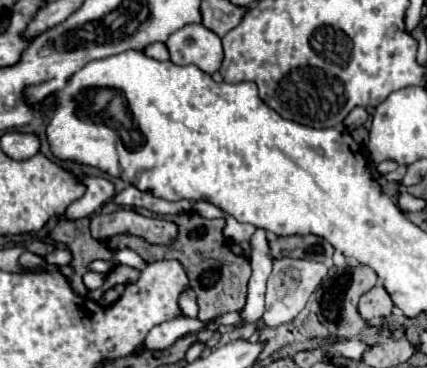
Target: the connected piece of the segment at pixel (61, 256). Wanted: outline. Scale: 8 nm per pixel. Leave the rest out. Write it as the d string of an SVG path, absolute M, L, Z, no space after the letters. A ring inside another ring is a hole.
M57 245L55 251L51 251L47 255L49 263L55 263L59 265L59 269L65 273L65 275L71 275L71 269L69 269L69 249L65 249L63 245Z

